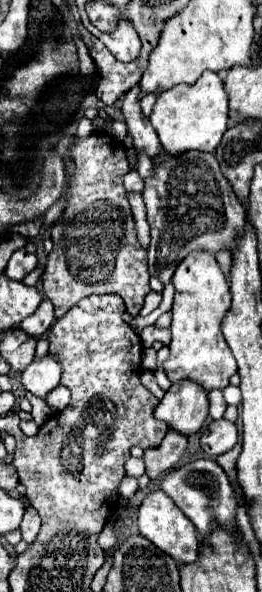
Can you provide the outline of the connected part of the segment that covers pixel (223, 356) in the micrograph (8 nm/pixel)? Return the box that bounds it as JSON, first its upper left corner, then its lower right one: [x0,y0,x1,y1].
[141,252,238,392]

